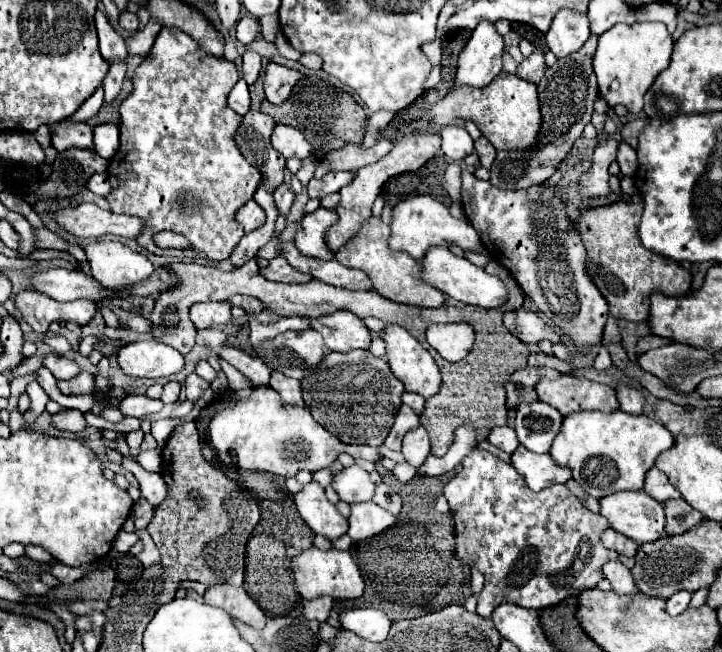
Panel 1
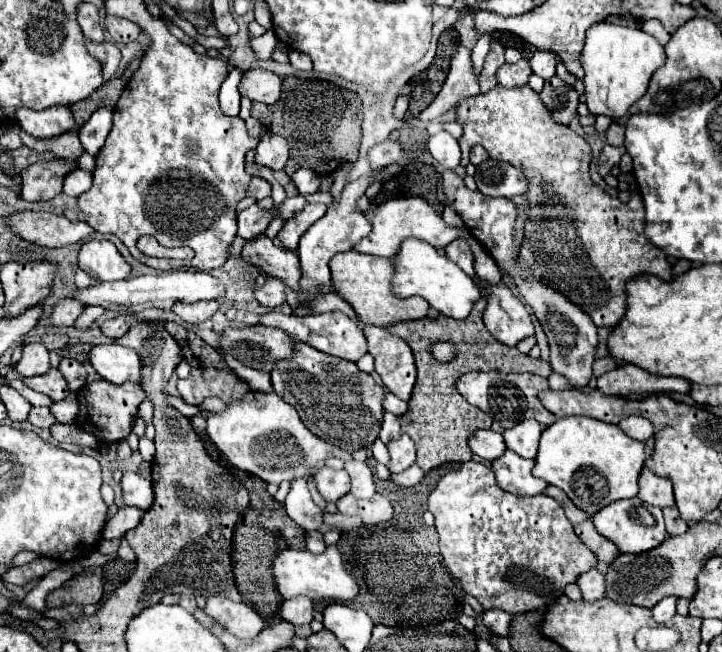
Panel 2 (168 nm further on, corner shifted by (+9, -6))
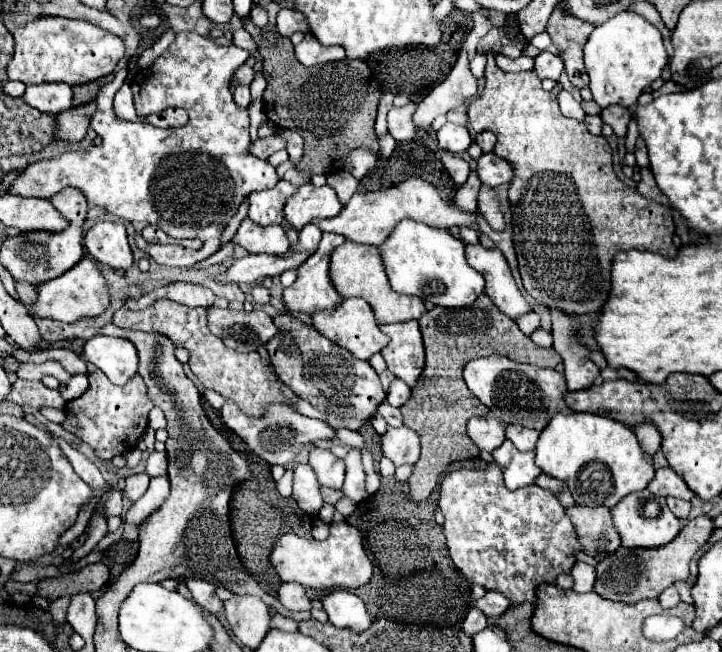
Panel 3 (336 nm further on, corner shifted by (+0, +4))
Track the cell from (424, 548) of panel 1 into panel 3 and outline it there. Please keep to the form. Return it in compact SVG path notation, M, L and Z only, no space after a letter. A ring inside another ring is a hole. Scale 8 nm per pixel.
M381 478L379 490L367 500L357 504L357 510L347 518L365 540L369 558L373 560L373 576L369 584L355 590L357 596L367 606L371 618L387 618L393 622L407 624L437 624L437 626L461 626L467 612L471 610L471 586L467 580L461 580L455 566L451 566L443 528L435 522L433 512L437 506L437 492L429 496L423 504L413 504L409 500L409 486L405 482L395 482L395 478Z

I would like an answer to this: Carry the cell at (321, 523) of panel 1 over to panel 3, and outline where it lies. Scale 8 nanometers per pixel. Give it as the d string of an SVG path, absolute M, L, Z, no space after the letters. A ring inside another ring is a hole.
M309 464L293 466L293 498L299 504L299 508L311 516L315 516L323 506L319 494L319 482Z

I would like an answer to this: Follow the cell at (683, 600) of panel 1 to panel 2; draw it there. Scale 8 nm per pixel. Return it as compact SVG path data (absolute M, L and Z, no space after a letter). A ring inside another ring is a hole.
M668 596L668 598L660 600L660 602L652 608L652 612L654 612L654 620L656 620L658 624L666 624L666 622L676 614L676 598L674 598L674 596Z

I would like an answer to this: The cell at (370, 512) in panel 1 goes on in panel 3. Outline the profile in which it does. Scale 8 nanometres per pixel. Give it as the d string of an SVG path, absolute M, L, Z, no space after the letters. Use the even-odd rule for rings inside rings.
M355 448L349 450L349 454L343 458L343 462L347 468L347 474L345 474L345 484L341 490L353 502L365 500L369 494L365 492L365 472L363 472L363 464L361 464L361 452Z

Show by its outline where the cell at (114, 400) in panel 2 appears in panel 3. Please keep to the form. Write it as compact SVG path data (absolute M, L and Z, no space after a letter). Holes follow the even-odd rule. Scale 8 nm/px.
M95 370L89 374L89 388L85 394L65 404L65 420L61 426L89 444L101 460L111 460L113 456L125 454L137 446L147 430L147 416L151 408L153 402L149 400L145 382L139 374L135 374L133 380L123 386L115 386L101 370Z

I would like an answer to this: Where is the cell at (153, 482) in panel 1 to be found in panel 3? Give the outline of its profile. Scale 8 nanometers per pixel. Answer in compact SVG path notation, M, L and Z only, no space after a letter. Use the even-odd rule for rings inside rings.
M133 474L133 476L129 476L125 482L125 488L123 488L123 494L131 500L131 502L135 502L135 500L139 500L143 494L145 494L145 490L147 490L147 486L149 486L149 476L147 474Z

